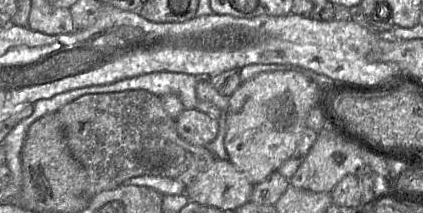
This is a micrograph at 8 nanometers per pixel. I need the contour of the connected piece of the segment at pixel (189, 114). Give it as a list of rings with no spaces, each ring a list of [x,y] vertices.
[[[185,108],[175,119],[178,134],[193,145],[208,146],[217,136],[219,122],[198,109]]]

